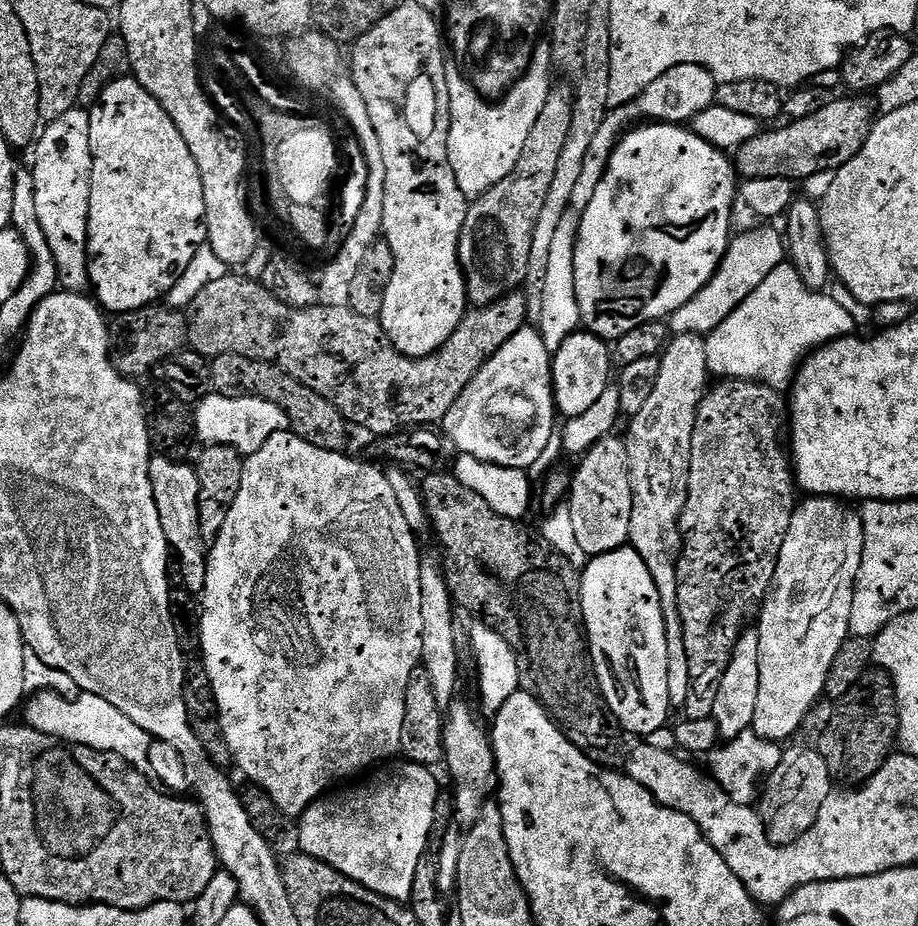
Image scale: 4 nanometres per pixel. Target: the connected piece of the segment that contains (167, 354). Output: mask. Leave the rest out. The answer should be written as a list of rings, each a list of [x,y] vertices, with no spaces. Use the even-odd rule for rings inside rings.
[[[149,306],[137,312],[125,312],[111,321],[108,346],[112,365],[121,376],[140,378],[153,371],[156,365],[177,355],[186,344],[186,328],[182,316],[171,306]]]

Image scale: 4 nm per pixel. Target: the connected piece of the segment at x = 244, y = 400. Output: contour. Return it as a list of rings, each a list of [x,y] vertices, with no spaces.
[[[206,396],[195,405],[196,436],[201,445],[231,448],[247,458],[253,456],[274,434],[285,431],[284,410],[261,396]]]

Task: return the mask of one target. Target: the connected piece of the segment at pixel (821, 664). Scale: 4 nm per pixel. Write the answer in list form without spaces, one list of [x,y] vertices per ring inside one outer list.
[[[831,496],[804,498],[801,504],[797,503],[795,505],[792,517],[790,518],[790,526],[784,535],[782,550],[776,559],[776,577],[772,579],[772,587],[768,589],[767,596],[763,597],[762,603],[759,605],[758,616],[760,612],[760,628],[758,627],[758,631],[756,632],[756,637],[758,638],[758,700],[754,706],[751,729],[766,740],[784,742],[787,736],[795,734],[804,718],[807,719],[809,717],[812,709],[817,707],[819,700],[816,699],[823,694],[824,688],[827,689],[829,687],[828,672],[832,669],[832,663],[840,655],[846,641],[849,639],[850,606],[854,600],[856,575],[862,562],[864,524],[860,521],[859,511],[853,510],[851,512],[848,508],[851,507],[847,503],[841,502],[839,499]]]

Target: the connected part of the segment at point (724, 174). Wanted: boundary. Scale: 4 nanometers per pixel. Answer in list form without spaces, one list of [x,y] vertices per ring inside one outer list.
[[[648,122],[643,126],[636,126],[625,131],[624,135],[617,140],[611,156],[608,157],[607,168],[594,190],[594,198],[588,200],[588,205],[578,216],[579,228],[576,248],[573,250],[573,284],[581,327],[586,328],[592,335],[602,340],[612,342],[617,336],[626,334],[638,326],[663,321],[672,313],[677,312],[683,304],[690,302],[690,298],[694,298],[694,294],[698,294],[698,290],[702,290],[702,286],[720,265],[720,259],[728,252],[730,237],[734,232],[732,229],[732,200],[734,204],[738,196],[737,180],[733,163],[729,157],[719,148],[710,146],[698,138],[687,127],[678,124]]]

